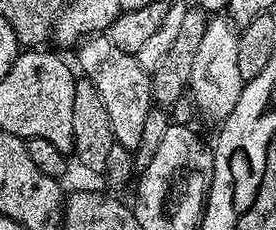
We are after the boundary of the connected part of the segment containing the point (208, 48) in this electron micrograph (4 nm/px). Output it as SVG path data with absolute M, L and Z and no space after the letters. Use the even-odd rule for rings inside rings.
M214 17L209 20L204 29L204 37L196 52L192 65L192 77L188 88L189 98L194 98L194 103L210 119L221 121L236 109L236 101L240 101L243 89L240 68L237 67L236 45L238 44L238 31L229 18Z

